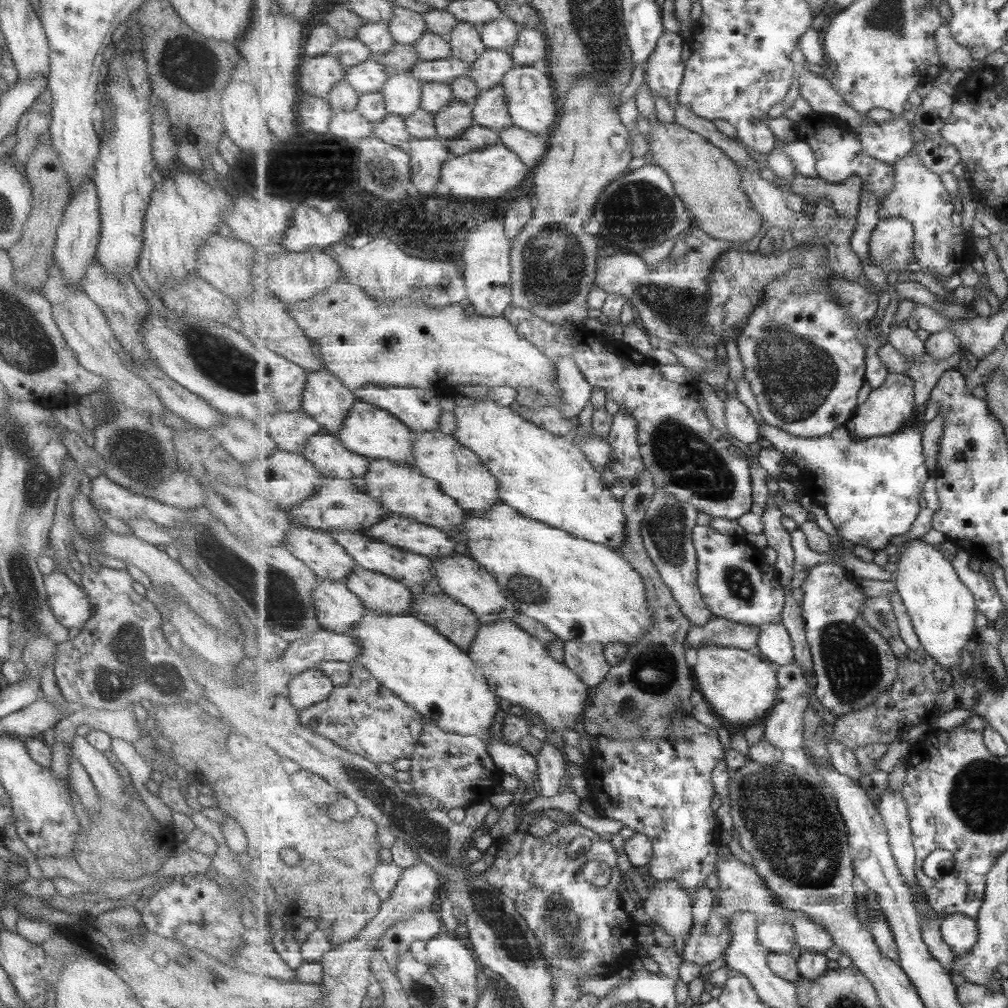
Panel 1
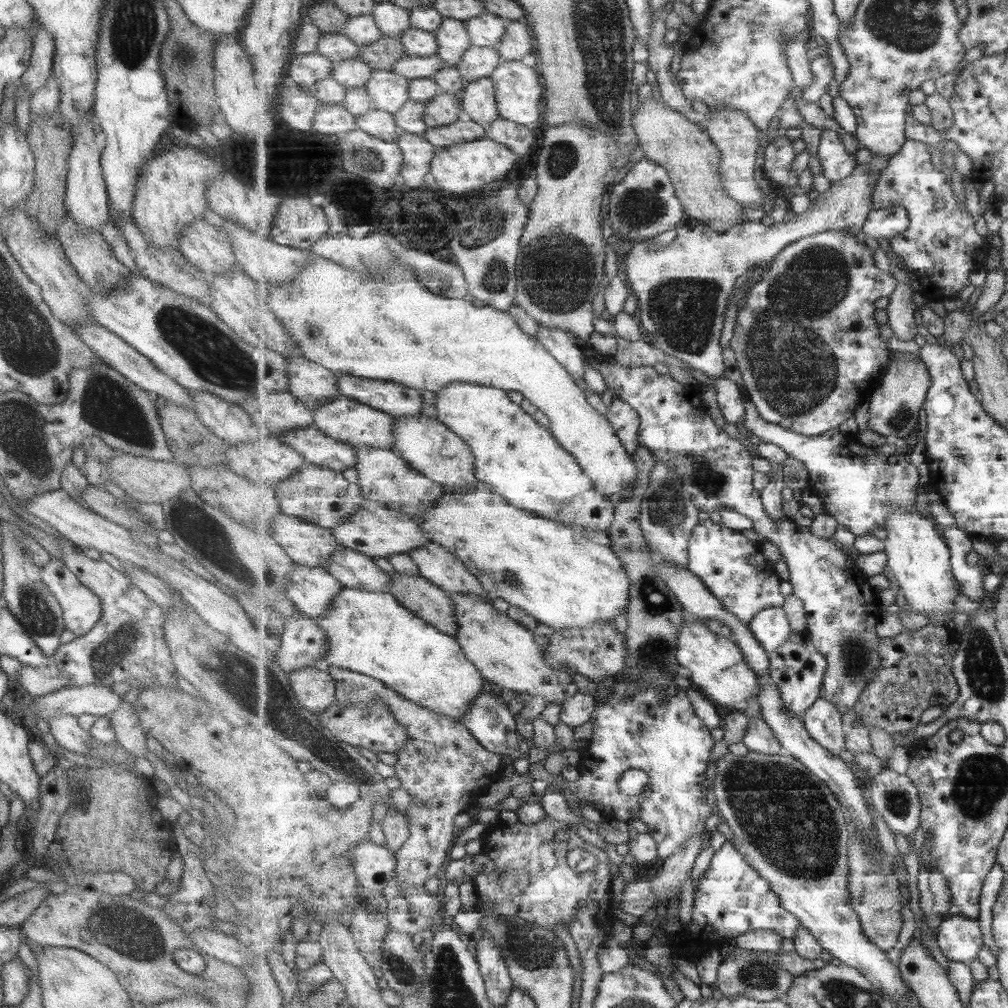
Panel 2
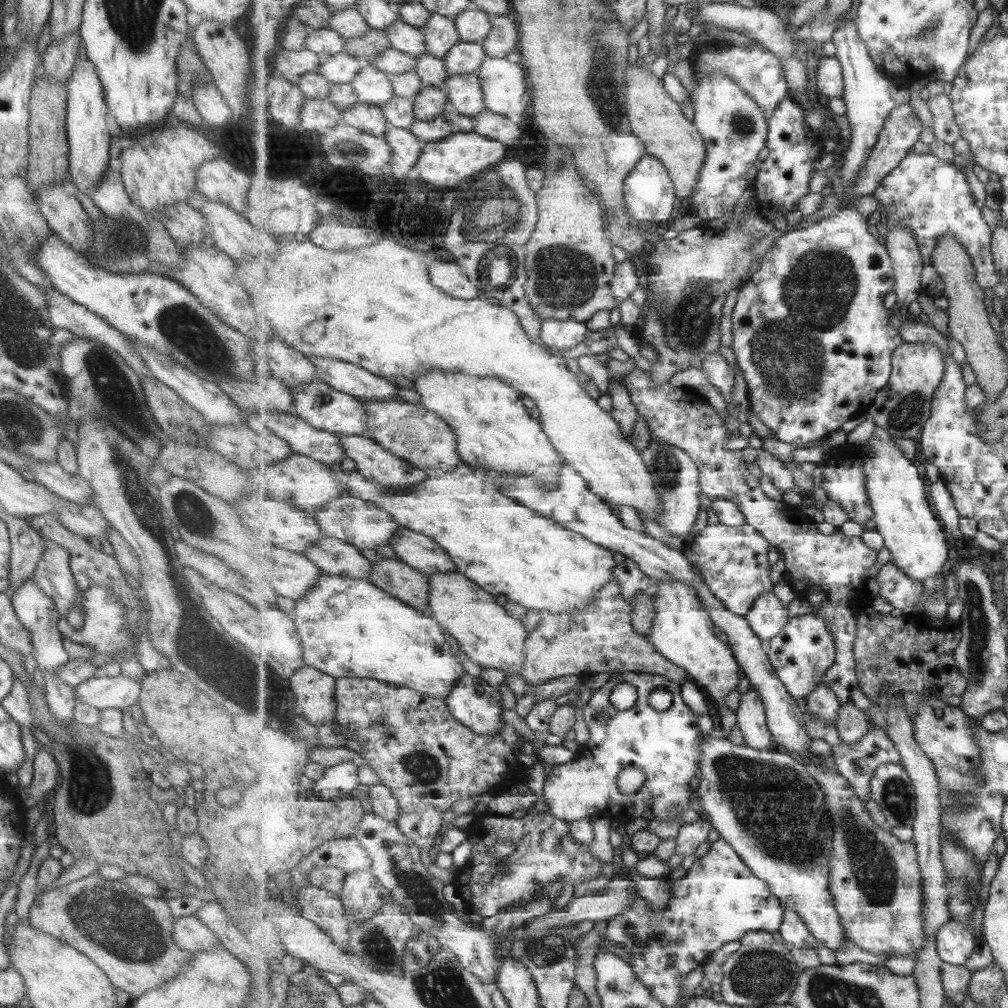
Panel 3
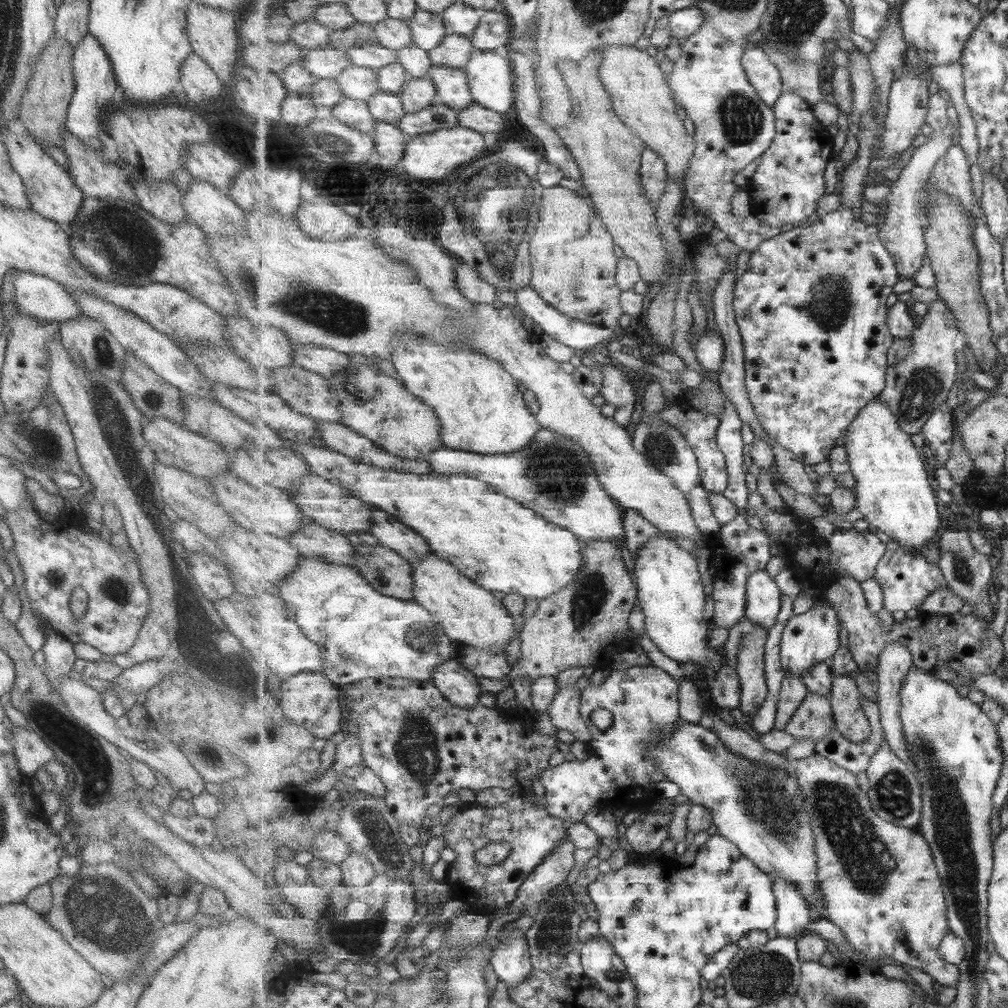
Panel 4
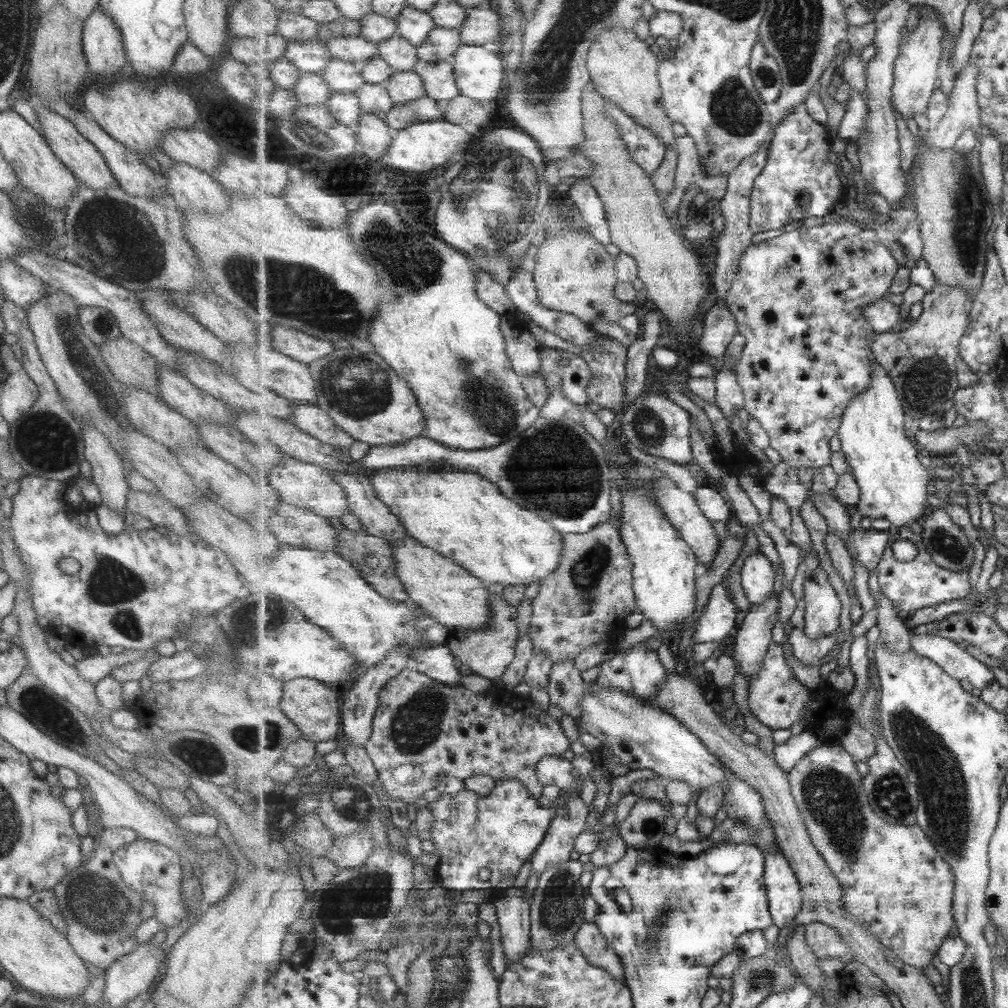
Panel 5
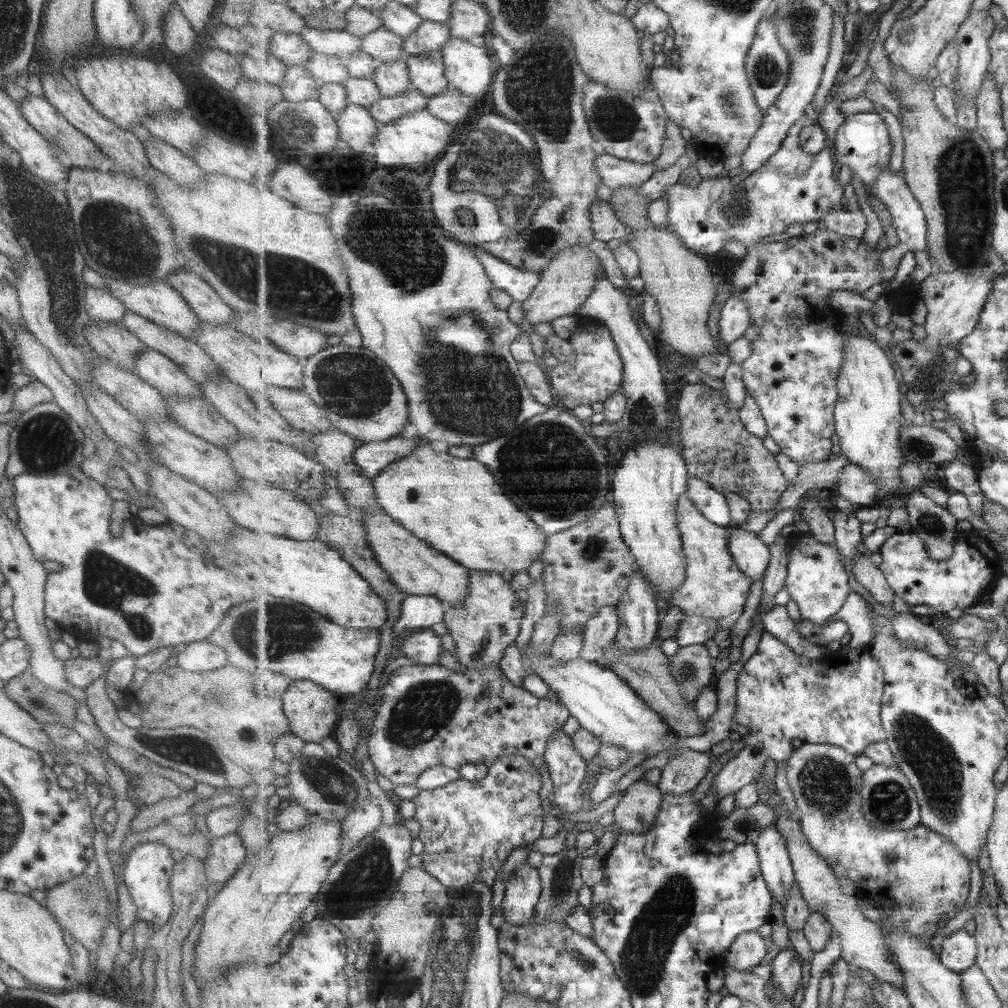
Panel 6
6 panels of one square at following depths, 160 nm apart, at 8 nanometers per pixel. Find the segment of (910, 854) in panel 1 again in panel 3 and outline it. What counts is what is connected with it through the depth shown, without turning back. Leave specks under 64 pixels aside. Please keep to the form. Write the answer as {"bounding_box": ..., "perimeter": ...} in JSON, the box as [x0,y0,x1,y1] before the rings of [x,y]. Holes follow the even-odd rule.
{"bounding_box":[871,764,917,828],"perimeter":[[[883,764],[871,781],[871,799],[887,817],[887,825],[913,828],[917,816],[917,795],[912,778],[903,765]]]}

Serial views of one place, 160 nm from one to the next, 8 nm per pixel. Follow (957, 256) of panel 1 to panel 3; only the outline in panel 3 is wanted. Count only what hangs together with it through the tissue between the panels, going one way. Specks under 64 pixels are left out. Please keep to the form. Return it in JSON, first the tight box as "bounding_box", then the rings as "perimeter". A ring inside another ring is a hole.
{"bounding_box":[873,150,1004,297],"perimeter":[[[911,150],[910,153],[901,161],[901,164],[893,171],[884,182],[874,192],[873,197],[882,203],[883,206],[889,208],[887,216],[887,230],[891,231],[898,226],[906,226],[916,238],[919,248],[922,252],[924,260],[922,274],[922,290],[932,297],[944,295],[946,284],[939,271],[935,268],[932,258],[936,248],[946,234],[950,234],[957,239],[959,244],[962,244],[973,259],[977,282],[983,288],[993,288],[995,284],[1003,284],[1004,279],[996,269],[994,254],[992,253],[992,233],[991,226],[983,220],[981,208],[975,204],[975,196],[971,192],[971,185],[968,181],[968,176],[961,172],[953,161],[943,161],[942,159],[933,156],[933,154],[919,153]]]}

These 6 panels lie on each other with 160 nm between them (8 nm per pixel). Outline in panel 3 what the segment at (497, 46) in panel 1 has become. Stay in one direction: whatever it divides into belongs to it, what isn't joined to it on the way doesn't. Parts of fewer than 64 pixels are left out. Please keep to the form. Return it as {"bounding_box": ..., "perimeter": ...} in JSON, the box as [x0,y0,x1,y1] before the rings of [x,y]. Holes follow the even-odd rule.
{"bounding_box":[454,7,493,43],"perimeter":[[[475,7],[459,14],[454,18],[457,24],[457,32],[462,42],[485,43],[489,33],[493,31],[491,15]]]}

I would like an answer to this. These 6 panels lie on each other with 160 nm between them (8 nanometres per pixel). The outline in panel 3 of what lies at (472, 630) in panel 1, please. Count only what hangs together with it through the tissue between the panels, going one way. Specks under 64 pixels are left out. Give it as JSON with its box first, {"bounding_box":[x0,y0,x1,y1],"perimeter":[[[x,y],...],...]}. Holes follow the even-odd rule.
{"bounding_box":[371,558,430,613],"perimeter":[[[383,558],[374,563],[371,580],[412,608],[429,613],[430,578],[407,563]]]}

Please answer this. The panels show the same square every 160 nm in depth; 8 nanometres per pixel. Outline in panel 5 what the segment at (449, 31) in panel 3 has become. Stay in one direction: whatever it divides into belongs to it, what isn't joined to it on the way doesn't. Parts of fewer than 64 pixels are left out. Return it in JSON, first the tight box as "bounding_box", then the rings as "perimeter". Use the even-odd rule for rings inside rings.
{"bounding_box":[396,6,436,47],"perimeter":[[[409,6],[403,10],[403,13],[399,15],[396,22],[398,35],[409,40],[416,47],[425,43],[427,38],[429,38],[429,33],[436,28],[429,12],[417,10],[417,8]]]}

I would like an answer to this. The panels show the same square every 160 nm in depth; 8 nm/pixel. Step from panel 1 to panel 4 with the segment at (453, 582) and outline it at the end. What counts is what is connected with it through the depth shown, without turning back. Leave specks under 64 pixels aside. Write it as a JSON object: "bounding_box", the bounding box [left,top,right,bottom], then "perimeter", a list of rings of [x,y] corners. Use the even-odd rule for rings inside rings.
{"bounding_box":[370,506,433,563],"perimeter":[[[371,506],[373,528],[370,533],[383,547],[395,550],[410,563],[415,563],[433,554],[427,540],[401,523],[395,516]]]}

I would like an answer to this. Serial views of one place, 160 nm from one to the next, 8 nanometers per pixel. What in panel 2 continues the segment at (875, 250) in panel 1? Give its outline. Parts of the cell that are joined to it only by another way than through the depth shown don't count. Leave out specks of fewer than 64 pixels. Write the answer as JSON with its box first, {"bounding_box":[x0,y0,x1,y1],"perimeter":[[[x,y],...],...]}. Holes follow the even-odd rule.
{"bounding_box":[865,206,910,238],"perimeter":[[[893,206],[887,209],[873,209],[865,225],[865,232],[871,238],[892,238],[905,232],[910,227],[910,218],[906,208]]]}

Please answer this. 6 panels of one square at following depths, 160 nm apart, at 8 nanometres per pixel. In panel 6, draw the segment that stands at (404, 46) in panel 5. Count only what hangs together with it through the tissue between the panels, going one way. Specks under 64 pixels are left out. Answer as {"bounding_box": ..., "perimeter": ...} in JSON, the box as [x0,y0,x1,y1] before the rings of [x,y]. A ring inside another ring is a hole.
{"bounding_box":[362,27,408,63],"perimeter":[[[380,27],[377,31],[365,36],[362,50],[376,60],[385,63],[395,63],[408,55],[404,49],[405,39]]]}

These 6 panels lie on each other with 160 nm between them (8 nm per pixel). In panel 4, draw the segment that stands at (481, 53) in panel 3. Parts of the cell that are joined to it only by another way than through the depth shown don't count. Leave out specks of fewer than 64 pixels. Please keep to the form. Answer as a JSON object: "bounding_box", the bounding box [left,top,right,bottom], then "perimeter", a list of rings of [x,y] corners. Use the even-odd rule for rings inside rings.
{"bounding_box":[429,33,475,69],"perimeter":[[[453,33],[443,39],[439,48],[429,51],[429,56],[434,66],[464,69],[471,63],[475,49],[471,37]]]}

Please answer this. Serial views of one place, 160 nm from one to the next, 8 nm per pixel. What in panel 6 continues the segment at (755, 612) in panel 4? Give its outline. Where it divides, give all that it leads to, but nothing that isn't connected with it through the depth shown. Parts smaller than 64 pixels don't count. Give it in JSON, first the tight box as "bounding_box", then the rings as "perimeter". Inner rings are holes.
{"bounding_box":[729,525,771,582],"perimeter":[[[732,525],[729,529],[729,548],[737,566],[753,582],[764,578],[771,564],[771,550],[759,534]]]}

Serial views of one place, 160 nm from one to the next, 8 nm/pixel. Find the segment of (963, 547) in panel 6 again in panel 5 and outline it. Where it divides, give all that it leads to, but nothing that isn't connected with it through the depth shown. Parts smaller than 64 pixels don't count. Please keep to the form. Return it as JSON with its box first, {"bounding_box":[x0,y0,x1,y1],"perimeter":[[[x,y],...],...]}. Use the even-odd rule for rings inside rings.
{"bounding_box":[878,526,973,615],"perimeter":[[[891,526],[889,528],[892,540],[889,542],[887,551],[883,556],[883,560],[878,566],[878,575],[882,594],[884,594],[891,602],[893,607],[897,609],[897,613],[901,615],[911,615],[916,610],[923,610],[930,606],[941,604],[941,602],[949,602],[949,600],[959,600],[965,598],[973,588],[969,584],[968,570],[961,572],[953,572],[948,568],[943,568],[933,560],[929,554],[922,536],[917,536],[911,532],[911,528],[897,528]],[[897,541],[910,541],[918,548],[919,554],[912,561],[899,561],[893,556],[893,544]]]}

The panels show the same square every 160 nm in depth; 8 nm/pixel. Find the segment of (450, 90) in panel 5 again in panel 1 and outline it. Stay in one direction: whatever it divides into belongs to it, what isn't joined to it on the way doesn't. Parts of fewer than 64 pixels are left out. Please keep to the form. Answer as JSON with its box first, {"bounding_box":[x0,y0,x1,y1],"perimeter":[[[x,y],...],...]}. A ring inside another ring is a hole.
{"bounding_box":[472,85,514,132],"perimeter":[[[502,85],[491,90],[480,90],[480,95],[472,104],[477,125],[497,132],[514,125],[509,112],[508,96]]]}

